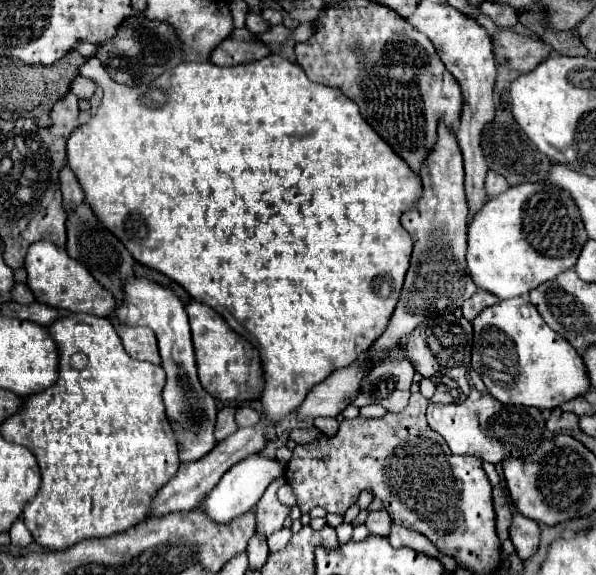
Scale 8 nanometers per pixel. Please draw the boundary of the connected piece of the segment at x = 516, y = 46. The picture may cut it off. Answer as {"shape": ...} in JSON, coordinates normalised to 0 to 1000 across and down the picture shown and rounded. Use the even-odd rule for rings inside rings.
{"shape":[[[834,50],[824,68],[831,110],[871,127],[898,120],[914,99],[928,92],[928,85],[918,82],[918,75],[911,75],[908,68],[864,57],[861,50]]]}

